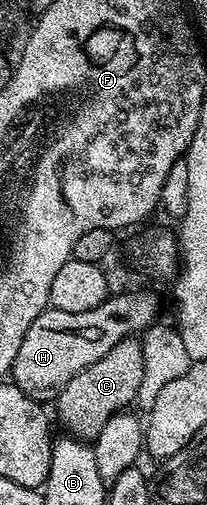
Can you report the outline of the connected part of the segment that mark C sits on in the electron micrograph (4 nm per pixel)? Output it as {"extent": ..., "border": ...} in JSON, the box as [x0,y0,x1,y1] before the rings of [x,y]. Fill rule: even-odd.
{"extent":[54,337,143,441],"border":[[[133,337],[118,341],[118,345],[114,345],[114,349],[110,349],[110,353],[106,353],[106,357],[101,357],[99,361],[94,361],[94,365],[82,369],[82,373],[70,377],[66,389],[62,389],[56,396],[54,408],[56,407],[56,415],[60,418],[61,425],[69,427],[72,430],[69,432],[81,441],[95,441],[98,433],[102,433],[102,425],[106,425],[106,421],[110,421],[112,415],[131,408],[137,402],[136,395],[139,392],[139,385],[142,383],[142,375],[143,345],[141,340]]]}

